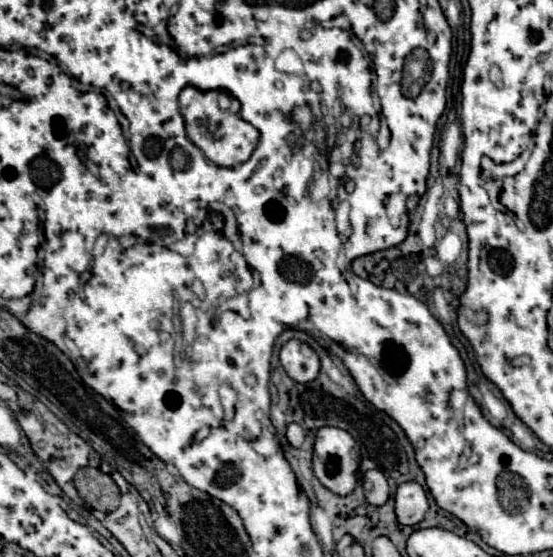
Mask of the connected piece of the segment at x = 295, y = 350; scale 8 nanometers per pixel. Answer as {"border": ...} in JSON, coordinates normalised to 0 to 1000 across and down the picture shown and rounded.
{"border":[[[521,610],[506,628],[506,650],[517,671],[535,686],[564,686],[579,668],[571,632],[546,610]]]}

